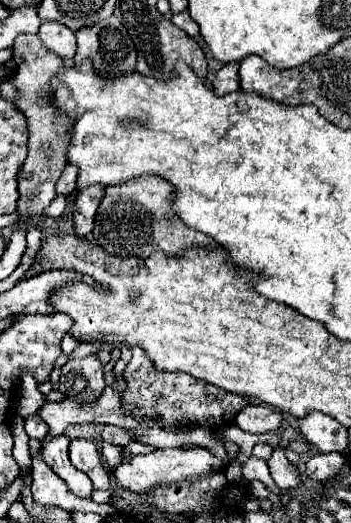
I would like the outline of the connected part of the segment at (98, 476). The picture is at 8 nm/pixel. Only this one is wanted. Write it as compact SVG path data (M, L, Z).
M72 440L70 442L70 460L72 464L88 474L88 478L94 482L94 488L98 490L110 490L110 478L108 478L108 466L102 462L102 454L98 446L90 440Z

